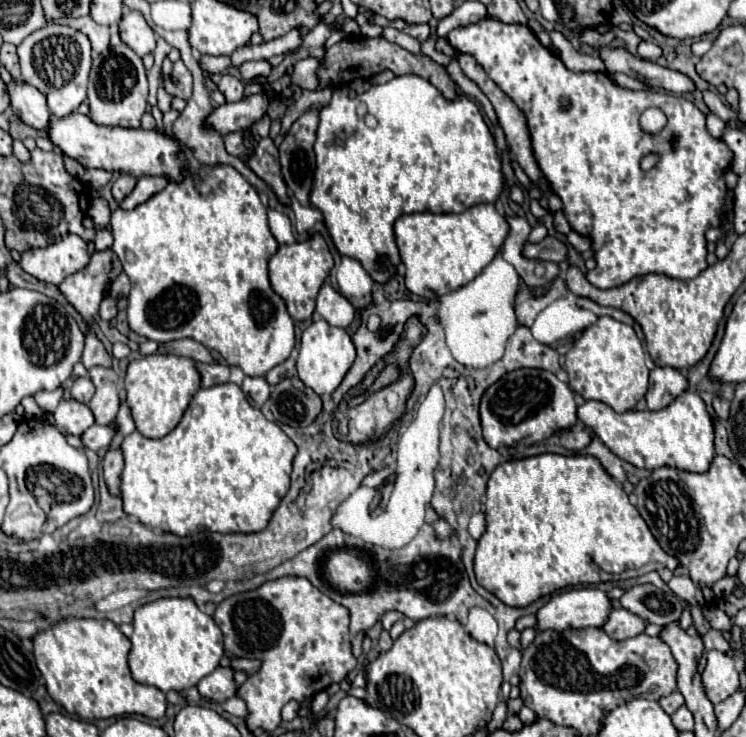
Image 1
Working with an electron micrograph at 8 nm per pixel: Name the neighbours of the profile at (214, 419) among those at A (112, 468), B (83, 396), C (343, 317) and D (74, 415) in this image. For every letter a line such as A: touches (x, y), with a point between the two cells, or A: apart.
A: touches (122, 470)
B: apart
C: apart
D: apart

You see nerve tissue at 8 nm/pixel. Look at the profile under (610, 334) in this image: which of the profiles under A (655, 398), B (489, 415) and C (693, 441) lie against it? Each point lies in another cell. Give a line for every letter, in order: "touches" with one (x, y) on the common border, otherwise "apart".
A: touches (648, 382)
B: touches (569, 386)
C: touches (609, 406)

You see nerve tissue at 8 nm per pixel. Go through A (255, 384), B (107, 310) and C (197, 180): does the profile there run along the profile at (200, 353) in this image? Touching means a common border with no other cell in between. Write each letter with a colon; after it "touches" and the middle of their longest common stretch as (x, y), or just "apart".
A: apart
B: apart
C: touches (191, 339)

